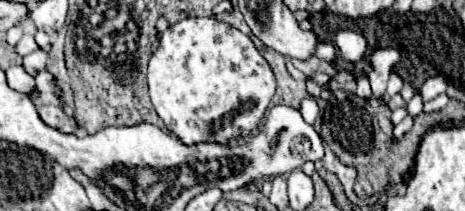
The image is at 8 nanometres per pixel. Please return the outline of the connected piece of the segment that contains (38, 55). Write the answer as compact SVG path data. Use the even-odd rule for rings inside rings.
M37 49L37 51L33 51L33 53L27 57L27 65L25 65L25 57L23 57L23 67L25 67L31 75L35 75L35 71L39 71L39 69L45 67L45 61L47 61L47 53L45 53L43 49Z

